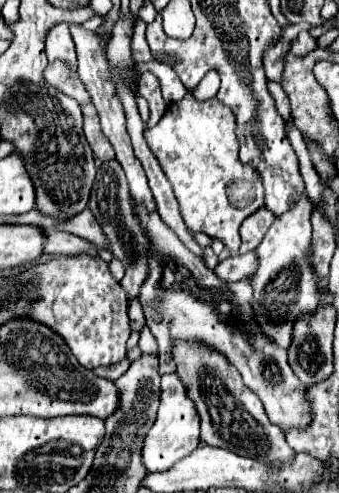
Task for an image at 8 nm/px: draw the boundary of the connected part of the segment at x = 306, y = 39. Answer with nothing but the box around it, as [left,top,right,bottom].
[290,31,316,55]

